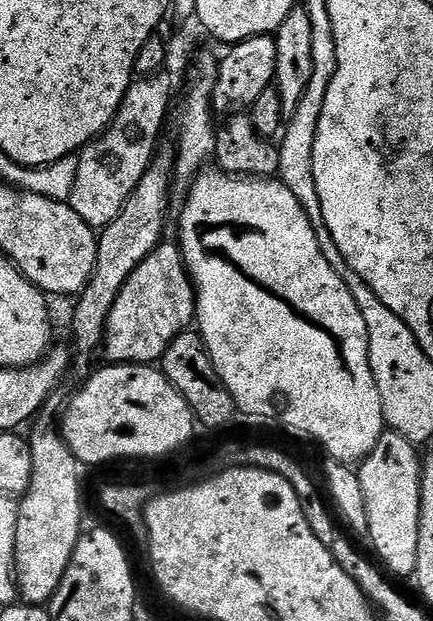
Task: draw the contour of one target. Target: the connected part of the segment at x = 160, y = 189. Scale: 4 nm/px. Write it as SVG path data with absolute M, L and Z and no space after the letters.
M163 147L156 153L154 156L153 160L149 164L149 168L146 170L146 172L142 176L142 180L138 182L138 185L135 186L133 192L131 195L126 198L125 205L123 206L121 212L119 213L118 217L115 218L113 222L111 222L109 225L105 226L104 228L100 229L98 238L97 238L97 261L95 262L95 268L93 270L93 273L91 274L91 278L87 282L87 286L80 292L80 294L76 297L75 303L77 305L74 306L73 308L73 344L72 347L75 349L77 347L77 352L81 357L78 358L76 357L75 364L77 367L77 364L81 368L85 368L89 364L89 360L85 356L89 356L92 354L93 351L100 349L102 345L105 343L105 323L107 322L107 318L111 314L111 306L113 305L113 302L115 298L119 296L119 290L123 288L125 285L125 282L127 278L131 276L133 271L135 270L135 266L139 266L139 262L143 262L143 258L147 258L152 254L153 251L157 248L158 244L162 243L163 237L161 236L165 232L165 211L168 210L169 208L169 179L172 181L175 176L175 152L172 147L165 148Z

